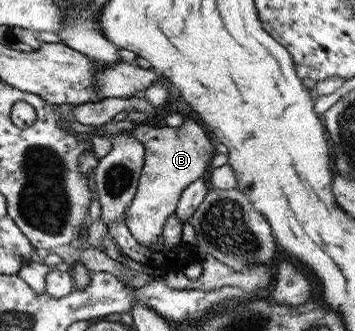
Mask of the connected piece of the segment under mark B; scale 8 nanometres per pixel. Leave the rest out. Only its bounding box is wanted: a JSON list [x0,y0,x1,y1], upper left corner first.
[115,117,215,246]

